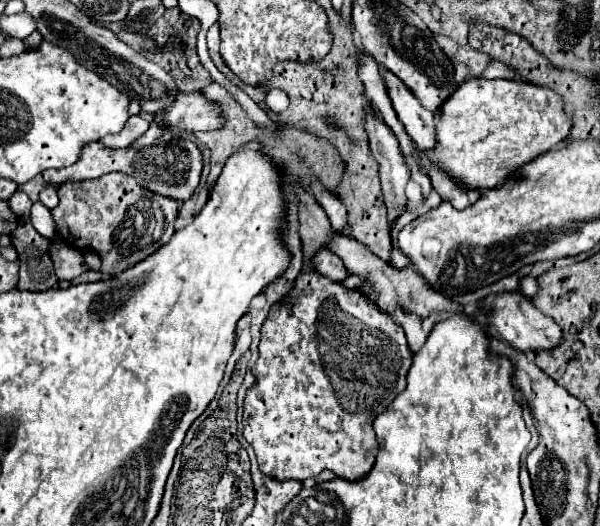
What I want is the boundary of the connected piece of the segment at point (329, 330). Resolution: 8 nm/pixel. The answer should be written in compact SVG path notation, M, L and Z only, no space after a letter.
M299 188L299 222L305 266L297 276L289 294L271 306L261 326L259 360L253 366L255 382L245 394L243 434L255 450L259 470L271 478L307 480L323 470L331 470L337 478L355 482L367 476L375 464L377 440L373 420L405 390L405 378L413 362L413 354L405 340L405 332L387 312L375 308L369 298L355 288L333 282L313 268L313 256L331 242L331 222L315 198Z

